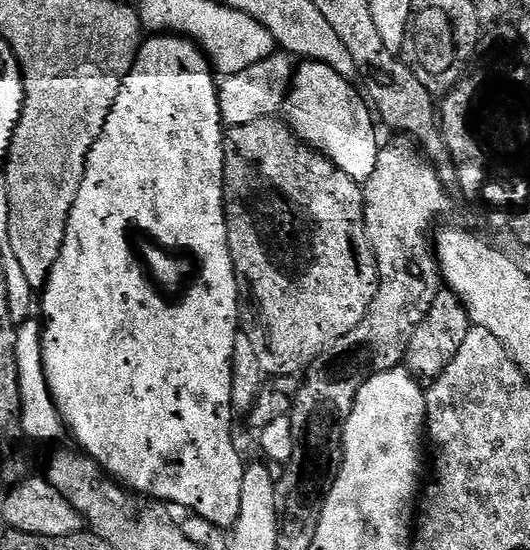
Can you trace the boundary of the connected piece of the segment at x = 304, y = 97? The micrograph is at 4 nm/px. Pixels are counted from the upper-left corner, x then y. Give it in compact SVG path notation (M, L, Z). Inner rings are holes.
M313 61L299 62L294 73L294 85L286 96L284 119L303 143L320 150L344 173L364 185L376 170L381 146L374 127L373 112L354 85L328 65Z

